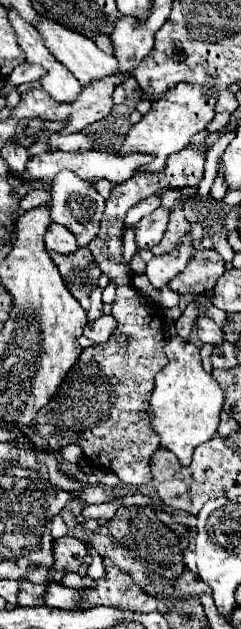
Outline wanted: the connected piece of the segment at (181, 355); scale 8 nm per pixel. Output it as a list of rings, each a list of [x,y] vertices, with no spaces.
[[[176,335],[164,345],[164,353],[168,357],[168,365],[156,373],[156,385],[150,399],[150,407],[154,411],[152,425],[160,435],[160,445],[170,449],[182,465],[190,465],[194,449],[210,441],[218,431],[224,393],[216,379],[204,371],[200,349],[194,343]]]

